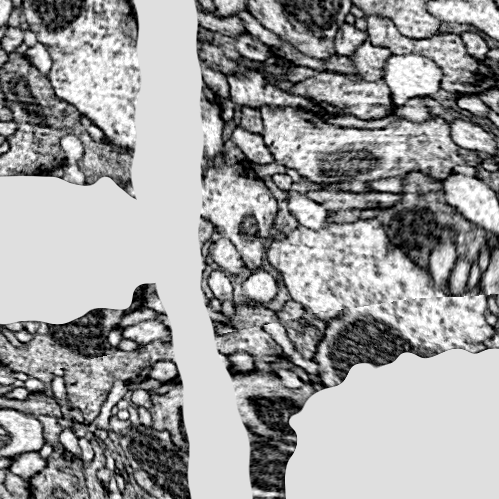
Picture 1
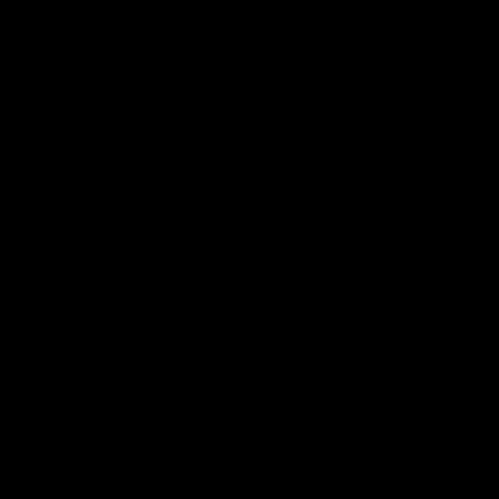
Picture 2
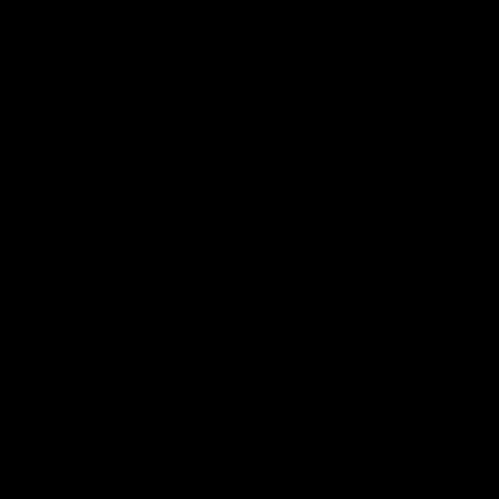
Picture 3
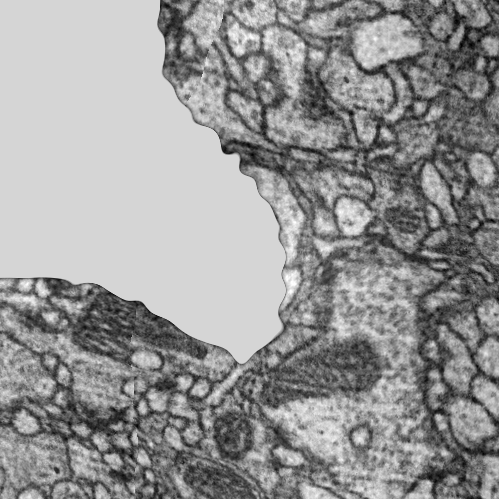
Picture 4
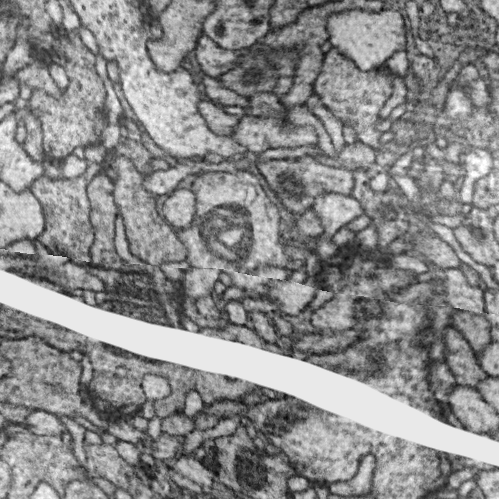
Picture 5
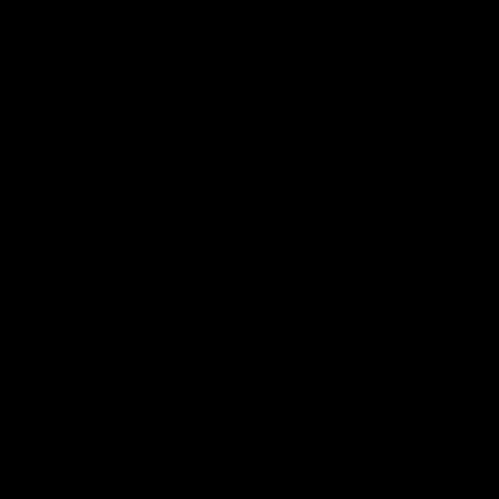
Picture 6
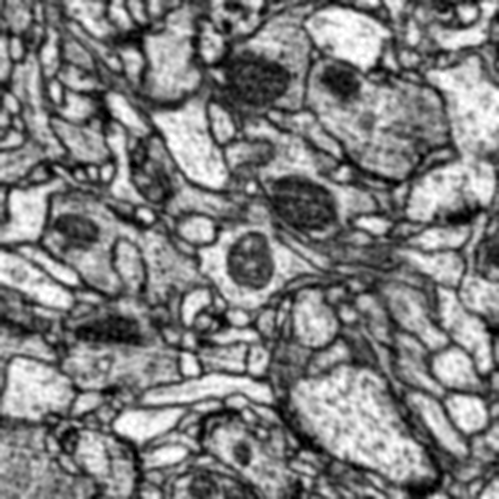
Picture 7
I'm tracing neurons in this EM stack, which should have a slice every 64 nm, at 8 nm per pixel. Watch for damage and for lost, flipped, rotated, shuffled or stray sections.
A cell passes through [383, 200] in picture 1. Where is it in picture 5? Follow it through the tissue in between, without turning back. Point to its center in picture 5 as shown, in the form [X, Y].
[299, 181]

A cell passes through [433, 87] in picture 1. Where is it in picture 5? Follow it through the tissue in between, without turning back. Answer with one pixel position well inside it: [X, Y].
[371, 40]

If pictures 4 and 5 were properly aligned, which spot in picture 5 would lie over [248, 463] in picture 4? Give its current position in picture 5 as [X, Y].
[260, 492]

